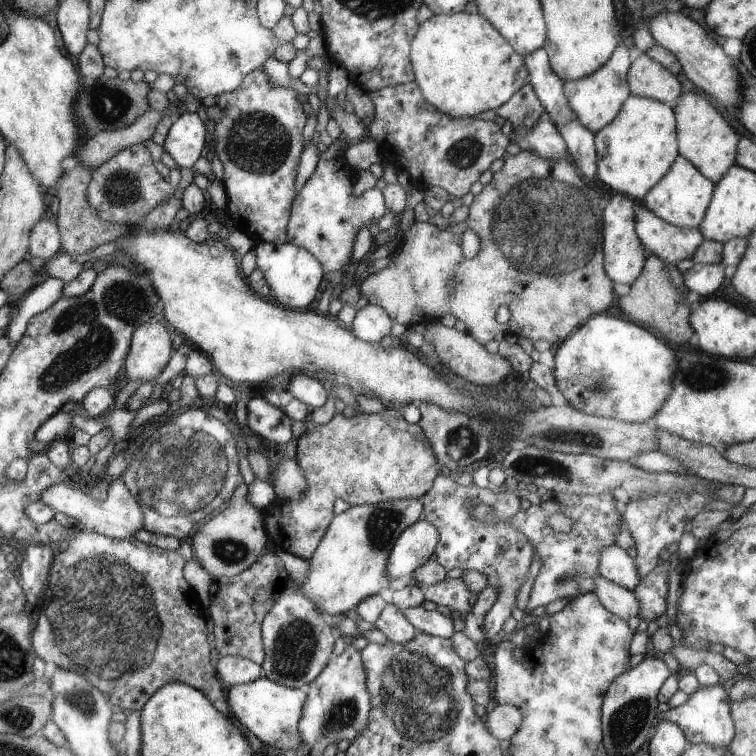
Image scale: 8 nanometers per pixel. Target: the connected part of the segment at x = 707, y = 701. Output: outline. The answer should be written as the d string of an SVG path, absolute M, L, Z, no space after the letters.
M721 683L714 686L701 686L689 695L680 706L667 711L660 710L656 715L656 724L668 720L678 724L686 733L688 742L694 744L712 744L714 748L728 747L735 738L735 721L731 715L731 696L726 692Z

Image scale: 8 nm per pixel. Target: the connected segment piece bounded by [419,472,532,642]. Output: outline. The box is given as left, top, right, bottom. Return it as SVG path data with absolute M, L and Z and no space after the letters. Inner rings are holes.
M441 472L435 479L434 486L426 495L419 498L423 502L423 519L431 521L439 529L439 544L435 548L437 562L448 571L461 568L472 568L488 578L488 586L498 589L498 598L494 606L484 617L486 638L495 642L495 637L502 630L506 618L512 616L512 608L516 604L516 596L520 584L526 578L530 560L532 560L532 546L526 540L526 535L519 529L512 528L506 520L520 510L520 497L514 491L493 492L493 488L482 489L476 484L459 485L454 481L451 473ZM468 504L490 504L494 508L498 522L496 524L482 524L470 512Z

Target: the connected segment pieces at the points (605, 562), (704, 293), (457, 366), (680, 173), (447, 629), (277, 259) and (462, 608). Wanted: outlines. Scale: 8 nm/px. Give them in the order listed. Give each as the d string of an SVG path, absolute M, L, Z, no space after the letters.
M618 545L608 546L600 554L600 575L614 584L634 590L642 582L638 566L628 551Z
M695 263L690 270L684 272L686 288L698 292L702 299L714 294L724 282L724 267L722 263L711 265Z
M440 321L426 325L425 340L434 346L436 354L440 357L441 363L447 366L453 374L474 387L490 386L500 382L510 372L510 362L502 358L500 354L489 353L484 345L480 344L476 337L467 331L458 331L454 327L446 327Z
M680 155L674 162L671 170L660 179L660 182L652 187L641 200L656 216L667 220L673 225L684 228L696 228L706 218L708 207L715 194L715 182L705 177L691 163Z
M422 605L407 608L405 615L419 632L430 633L432 636L451 638L454 630L453 616L446 616L437 610L427 610Z
M260 241L254 249L257 254L257 266L264 272L272 298L285 307L296 308L297 311L308 310L310 302L318 294L318 286L322 286L322 276L325 275L322 274L322 262L316 260L315 254L294 243L270 244Z
M446 578L425 589L424 594L426 600L432 600L432 602L436 602L437 606L446 606L446 608L458 612L462 619L472 612L474 604L478 600L478 594L472 592L462 578Z

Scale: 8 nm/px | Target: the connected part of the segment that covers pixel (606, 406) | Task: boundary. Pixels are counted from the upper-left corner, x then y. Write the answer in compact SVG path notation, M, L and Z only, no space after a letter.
M608 313L594 315L582 327L574 331L563 343L554 347L553 367L557 388L576 410L594 416L616 419L629 423L646 423L657 415L675 390L676 362L672 348L654 338L646 328L628 320L614 318Z

